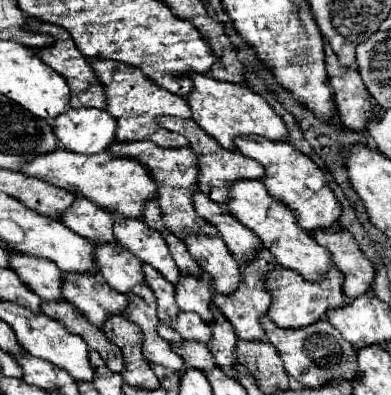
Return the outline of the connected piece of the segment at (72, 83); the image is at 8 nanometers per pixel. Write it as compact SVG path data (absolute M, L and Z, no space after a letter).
M27 18L23 28L31 30L31 32L39 32L39 34L49 34L53 38L53 44L49 48L41 48L37 50L37 56L41 56L41 60L45 60L45 64L49 64L55 72L61 72L61 76L65 76L69 88L71 88L71 106L73 108L79 108L79 106L85 106L85 108L105 108L105 92L103 92L103 86L101 82L97 80L95 72L91 70L87 58L77 50L75 42L71 40L71 36L61 28L61 26L55 26L55 24L45 24L37 18Z

